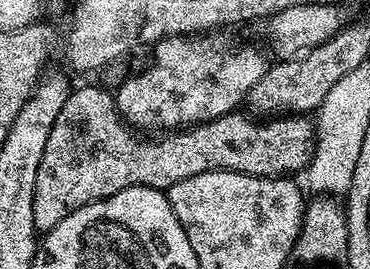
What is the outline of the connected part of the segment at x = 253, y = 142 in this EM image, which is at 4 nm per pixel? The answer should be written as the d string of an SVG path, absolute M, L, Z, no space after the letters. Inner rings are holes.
M93 84L86 88L74 87L63 110L59 110L59 118L55 118L55 126L51 126L43 162L39 162L33 195L35 226L38 233L44 234L59 226L67 214L75 214L75 210L111 194L119 194L124 188L151 186L168 190L175 182L183 182L183 178L194 174L207 174L207 170L222 168L256 176L297 174L309 167L314 139L315 124L308 115L254 119L241 110L228 112L206 124L169 130L150 138L131 130L122 120L110 89L108 92Z

